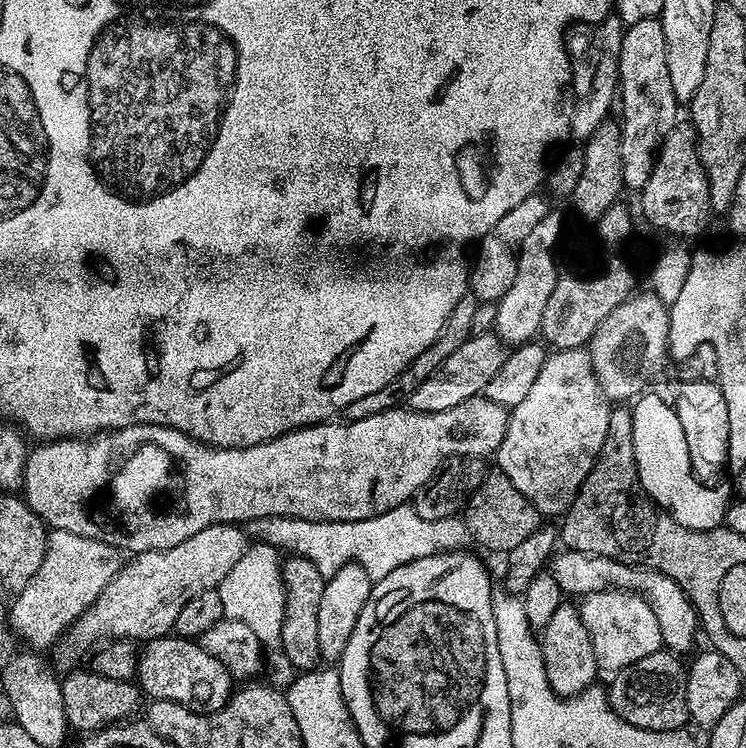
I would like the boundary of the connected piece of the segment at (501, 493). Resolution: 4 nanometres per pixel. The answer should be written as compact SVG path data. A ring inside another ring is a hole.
M499 470L489 471L484 480L474 490L468 503L462 509L462 517L468 528L471 543L481 544L492 552L506 554L514 550L524 539L530 538L542 526L541 509L535 508L520 491L506 478L506 474Z

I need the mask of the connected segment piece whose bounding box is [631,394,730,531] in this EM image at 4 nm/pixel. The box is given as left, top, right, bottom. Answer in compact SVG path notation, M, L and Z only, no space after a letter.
M650 394L641 395L631 409L638 478L649 498L682 527L694 531L710 531L711 528L721 527L725 523L730 501L724 496L724 488L720 488L720 492L703 492L692 485L692 476L688 476L690 462L688 456L684 456L684 436L680 436L680 424L676 424L676 416L672 416L668 407Z

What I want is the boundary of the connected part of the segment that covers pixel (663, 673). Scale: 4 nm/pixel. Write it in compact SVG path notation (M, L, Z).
M661 650L654 654L646 654L646 658L638 658L630 666L619 669L612 680L612 685L607 685L608 701L618 714L630 726L638 726L642 730L654 730L655 732L679 732L689 723L688 707L686 706L686 682L688 681L688 669L685 661L677 653Z

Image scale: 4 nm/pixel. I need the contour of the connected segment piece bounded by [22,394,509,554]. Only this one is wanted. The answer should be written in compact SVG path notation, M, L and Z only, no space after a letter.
M483 394L470 398L466 402L458 402L458 406L450 406L450 410L437 412L413 412L407 406L391 408L385 412L375 412L373 416L364 416L361 420L347 422L325 422L313 424L307 428L296 428L292 432L282 434L273 440L267 440L245 448L214 448L211 444L202 444L184 432L174 430L161 424L131 424L125 428L117 428L111 432L93 434L87 438L69 438L66 440L50 440L41 443L40 448L33 447L28 454L28 465L24 467L23 499L40 517L49 529L70 530L70 534L82 534L82 538L94 538L110 545L121 553L139 554L166 550L170 546L178 546L178 542L186 542L186 538L194 538L211 524L235 524L242 526L245 521L262 518L263 515L291 516L294 519L325 520L326 522L354 522L355 520L372 519L386 514L400 505L407 505L415 497L416 492L438 470L438 466L447 456L479 456L491 457L498 449L502 438L506 438L509 409L498 406L498 402L490 402Z

